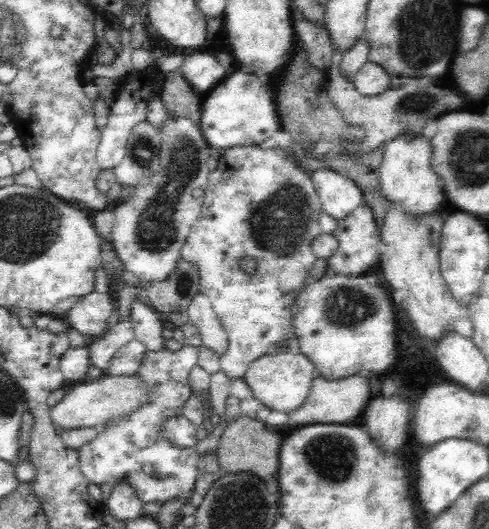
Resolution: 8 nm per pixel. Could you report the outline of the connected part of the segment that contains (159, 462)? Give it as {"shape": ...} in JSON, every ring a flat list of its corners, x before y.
{"shape":[[186,344,177,352,167,348,146,350,136,375,148,386,147,402,132,414,112,419,110,426,100,431,96,438,76,448,80,470,90,483,116,485,124,480,144,503,160,502,163,505,170,498,190,498,198,476,198,453,195,448,178,447,166,441,163,426,167,419,179,416,182,404,193,392,189,374,198,365,197,354,197,347]]}

